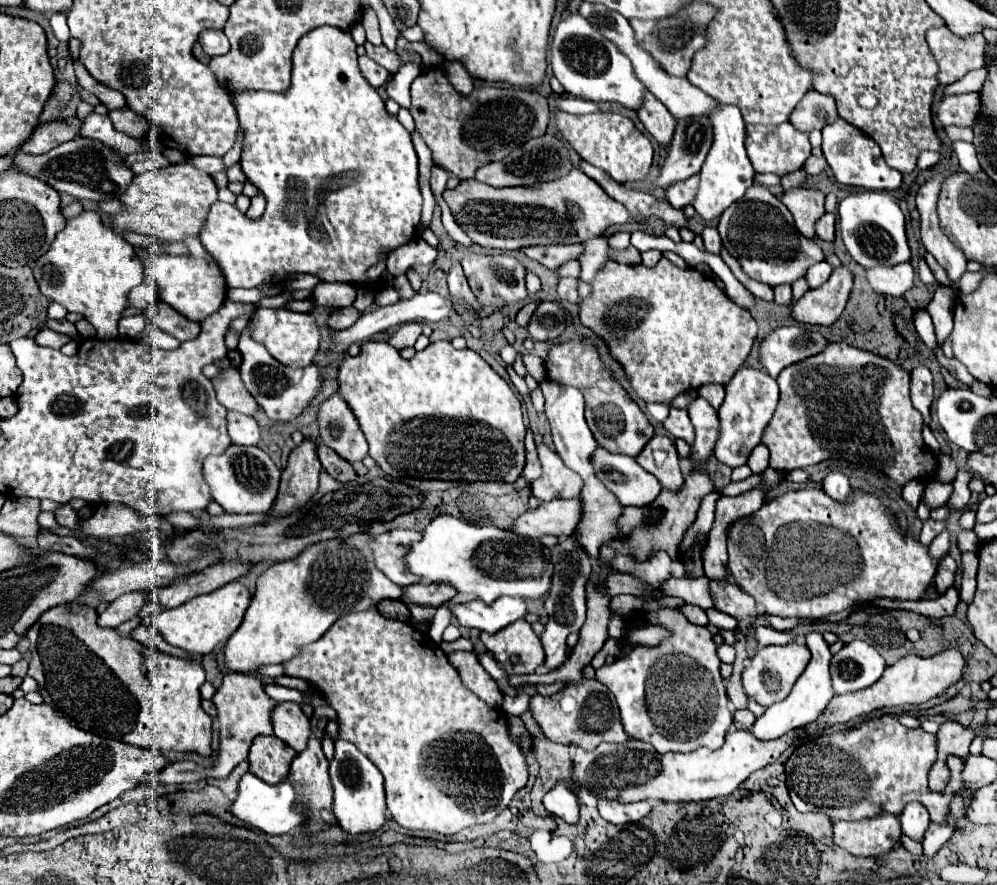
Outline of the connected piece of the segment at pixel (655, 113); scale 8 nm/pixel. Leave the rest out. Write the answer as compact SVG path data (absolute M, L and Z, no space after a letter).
M647 93L645 103L637 111L637 115L639 115L639 121L645 125L645 129L655 137L655 141L659 145L669 147L677 127L677 119L661 105L661 101L657 101L653 93Z

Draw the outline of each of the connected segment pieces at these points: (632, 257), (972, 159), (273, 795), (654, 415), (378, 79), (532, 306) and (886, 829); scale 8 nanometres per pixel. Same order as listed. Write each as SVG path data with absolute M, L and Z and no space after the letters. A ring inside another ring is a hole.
M629 247L625 251L613 251L609 249L609 259L615 259L617 263L641 263L641 253L635 247Z
M955 141L953 143L953 149L959 157L959 163L963 165L965 163L965 171L967 173L979 173L981 171L981 165L977 161L977 153L975 153L975 147L973 143L965 143L965 141Z
M245 773L239 781L239 795L231 805L231 815L245 821L247 825L267 833L267 835L287 835L295 827L301 825L303 815L295 809L295 789L289 779L285 779L279 785L267 785L253 773Z
M651 403L647 405L647 415L651 421L657 421L657 423L663 423L667 419L667 411L669 411L669 403Z
M367 55L359 57L359 69L363 73L363 77L367 79L367 83L375 89L383 87L387 83L387 79L391 77L391 73L387 73L387 69L383 69L381 65L377 65L375 61L371 61Z
M531 301L531 303L527 303L519 313L517 313L517 323L521 325L521 327L525 327L527 323L529 323L529 319L531 319L531 315L533 315L533 311L537 309L537 301Z
M879 815L863 821L835 821L833 841L855 857L879 857L889 853L901 837L895 815Z

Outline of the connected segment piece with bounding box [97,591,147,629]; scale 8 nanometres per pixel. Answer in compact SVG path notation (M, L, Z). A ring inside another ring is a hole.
M135 591L135 593L121 595L113 603L109 603L109 607L99 615L97 623L99 627L115 629L117 625L135 617L145 603L147 603L147 591Z

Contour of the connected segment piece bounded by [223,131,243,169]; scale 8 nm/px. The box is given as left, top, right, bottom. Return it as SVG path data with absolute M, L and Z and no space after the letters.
M239 131L239 133L237 133L237 143L235 143L235 147L233 147L229 153L223 155L223 167L225 167L225 169L229 169L231 165L235 165L235 163L239 161L239 157L241 157L241 141L243 141L243 133Z

